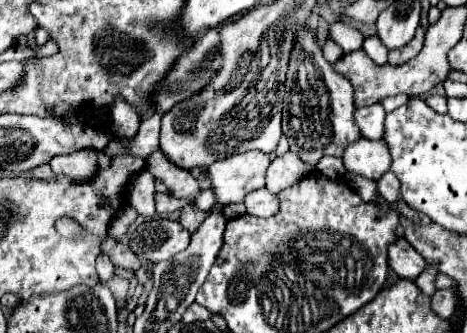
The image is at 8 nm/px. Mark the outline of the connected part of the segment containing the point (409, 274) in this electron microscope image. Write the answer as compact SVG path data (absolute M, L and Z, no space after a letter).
M400 237L398 243L390 245L388 265L398 273L398 277L410 281L416 281L418 275L426 269L424 257L404 237Z

